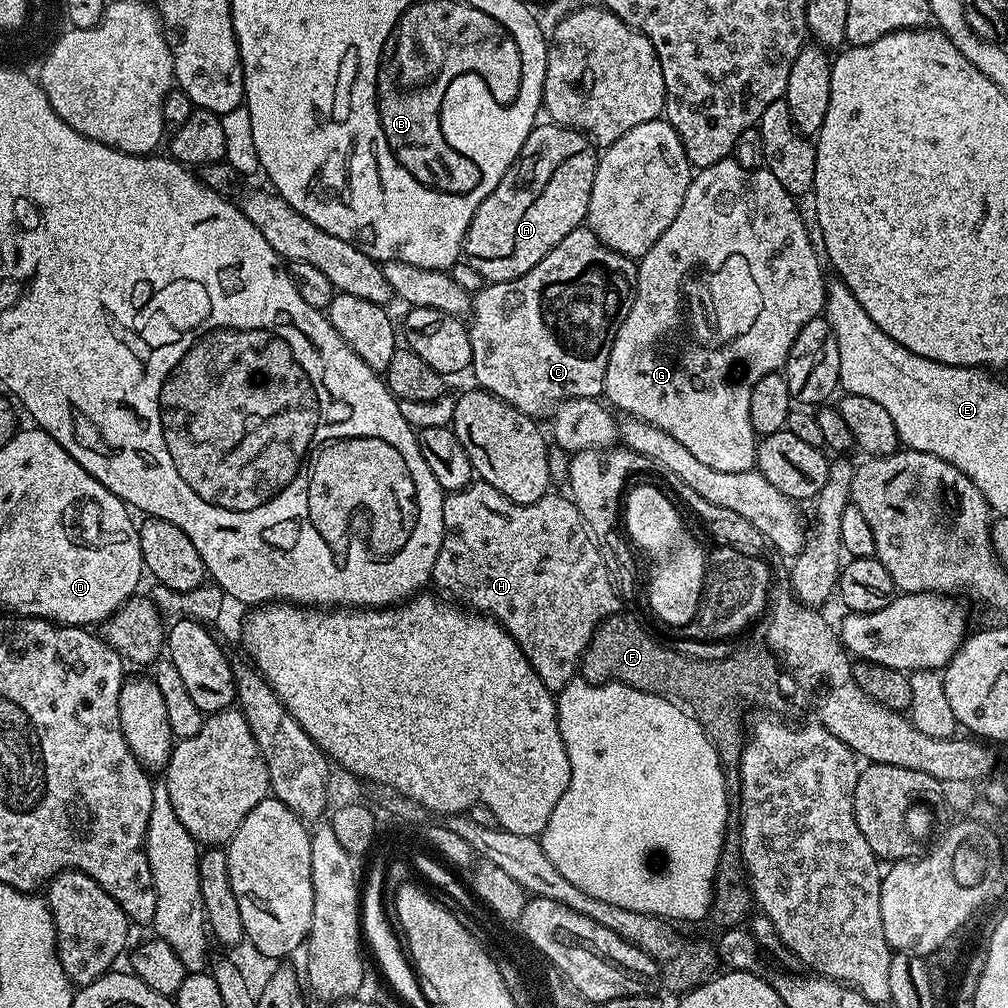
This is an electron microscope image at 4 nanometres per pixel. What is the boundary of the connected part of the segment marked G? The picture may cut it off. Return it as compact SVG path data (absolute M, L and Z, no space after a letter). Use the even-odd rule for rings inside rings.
M729 158L714 162L714 166L699 169L686 190L686 198L682 202L682 210L678 210L678 218L674 218L674 222L666 226L666 234L662 234L662 238L658 238L658 242L650 246L648 253L639 257L636 270L636 297L632 299L630 314L626 314L614 338L610 362L606 362L603 395L608 396L607 403L613 409L621 408L621 413L637 416L639 420L658 426L658 430L666 430L666 434L670 434L670 438L678 438L678 442L682 442L682 446L686 446L686 450L690 450L694 458L698 458L705 466L723 470L726 474L742 474L755 469L758 437L750 426L750 394L756 383L766 378L766 374L780 372L783 369L790 354L790 346L794 338L798 338L798 330L802 330L806 322L817 319L824 310L824 299L828 293L826 275L824 276L823 270L820 269L821 257L818 255L817 245L816 248L812 245L812 236L808 233L808 228L804 225L804 216L796 204L799 204L797 197L791 196L782 186L782 182L778 182L778 178L774 178L774 174L770 174L765 167L746 170L738 166L736 160ZM716 298L724 310L732 306L732 330L722 326L716 312L718 306L714 304Z

